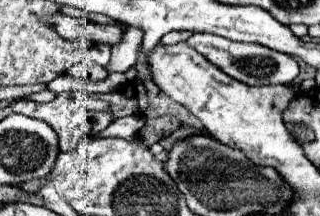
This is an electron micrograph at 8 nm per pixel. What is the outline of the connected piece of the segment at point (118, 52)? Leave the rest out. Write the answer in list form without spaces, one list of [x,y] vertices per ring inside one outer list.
[[[126,27],[122,42],[111,48],[110,63],[106,65],[108,73],[126,73],[134,63],[142,45],[142,31],[136,27]]]

